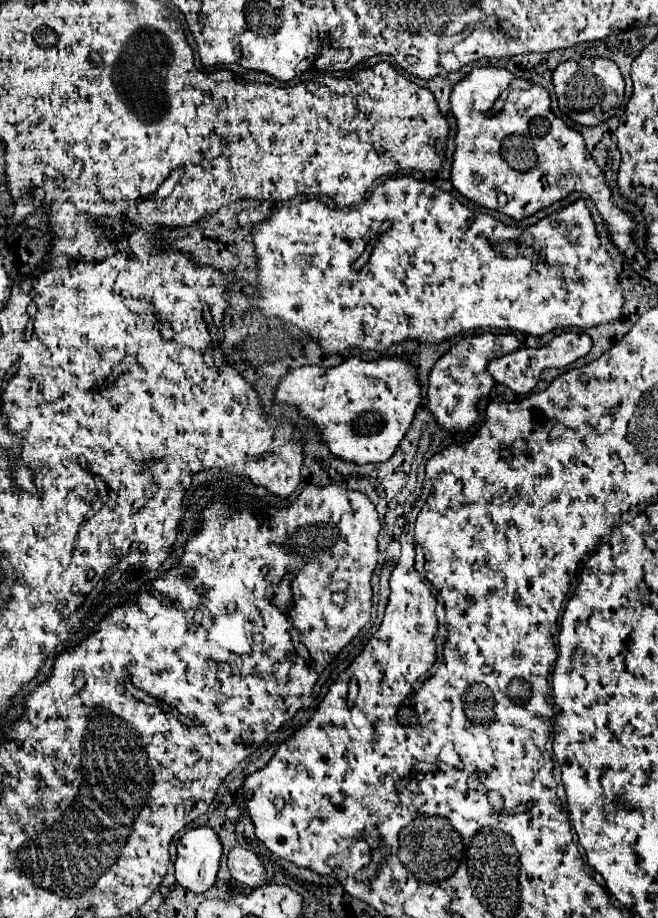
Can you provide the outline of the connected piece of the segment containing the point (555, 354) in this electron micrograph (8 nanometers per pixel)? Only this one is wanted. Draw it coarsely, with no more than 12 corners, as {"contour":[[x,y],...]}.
{"contour":[[561,332],[549,343],[545,364],[573,364],[591,350],[591,338]]}

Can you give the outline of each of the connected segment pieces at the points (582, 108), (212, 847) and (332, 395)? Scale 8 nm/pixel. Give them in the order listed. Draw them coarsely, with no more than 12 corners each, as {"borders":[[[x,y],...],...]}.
{"borders":[[[609,58],[553,70],[559,110],[597,126],[623,102],[625,80]],[[213,828],[177,842],[175,880],[201,894],[217,876],[221,842]],[[403,358],[295,368],[275,400],[337,458],[395,454],[421,402]]]}

